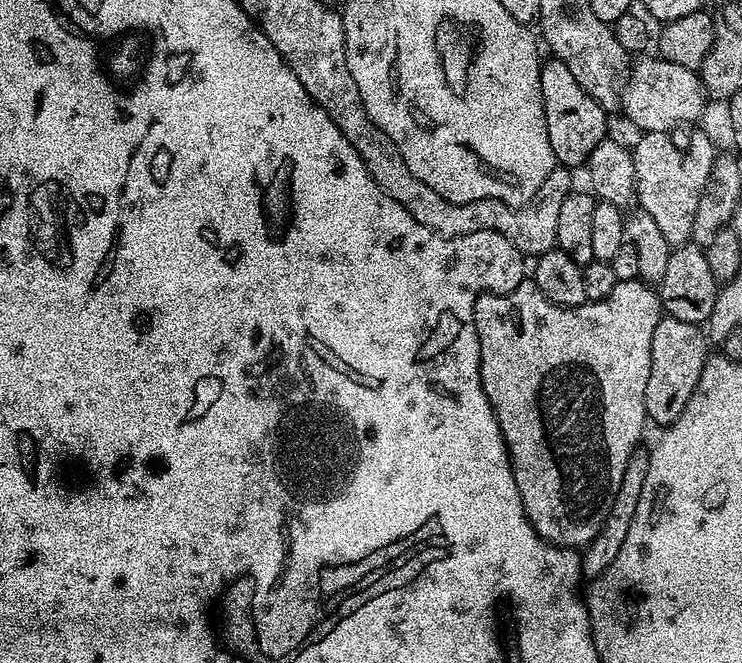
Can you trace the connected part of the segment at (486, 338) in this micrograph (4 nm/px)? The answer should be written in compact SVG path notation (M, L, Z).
M639 278L635 280L617 280L616 285L601 300L589 300L573 308L563 308L556 304L531 279L524 281L509 292L486 292L476 299L474 306L474 326L478 334L480 347L480 381L482 390L498 418L498 426L502 430L502 438L508 447L508 456L512 459L514 482L518 486L521 498L524 499L524 515L534 526L534 530L542 540L555 544L561 550L577 548L583 550L602 530L618 488L622 486L622 474L626 474L626 466L630 458L638 450L636 444L644 432L646 417L644 399L646 398L646 382L650 382L650 342L654 342L654 326L662 319L660 293L651 283Z

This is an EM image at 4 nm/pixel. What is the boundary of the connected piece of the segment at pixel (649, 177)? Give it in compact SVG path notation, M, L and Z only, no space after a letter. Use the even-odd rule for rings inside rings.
M645 132L639 137L636 148L631 149L636 179L635 199L639 207L662 229L666 242L673 246L692 240L694 216L698 214L698 202L708 185L712 166L718 159L718 151L704 132L696 132L688 140L688 148L679 148L667 132Z

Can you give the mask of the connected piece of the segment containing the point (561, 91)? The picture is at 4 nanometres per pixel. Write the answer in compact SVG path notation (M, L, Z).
M548 58L540 65L540 81L542 82L542 102L546 110L546 130L550 134L550 146L556 155L557 165L569 170L576 170L576 167L587 165L589 154L599 146L609 135L608 120L609 113L604 107L570 74L566 62L555 58Z

